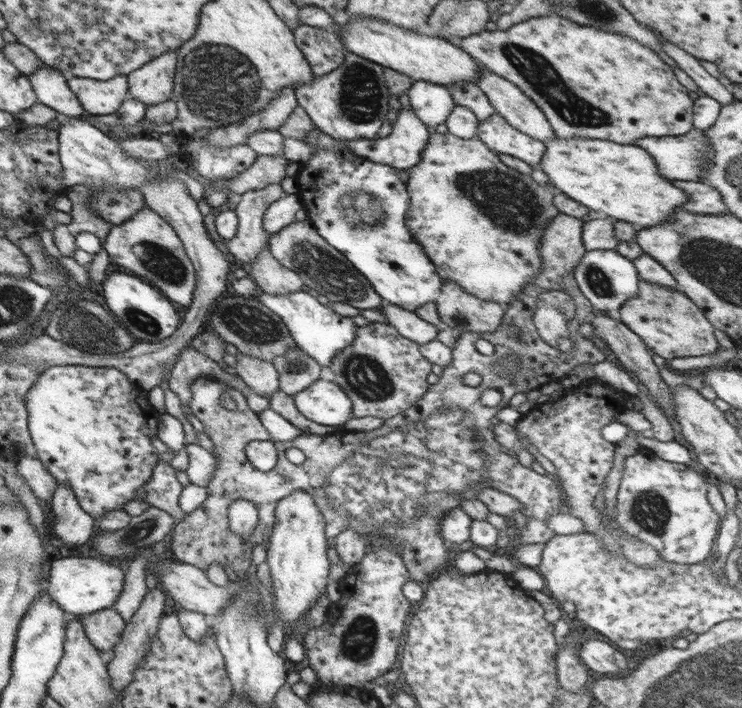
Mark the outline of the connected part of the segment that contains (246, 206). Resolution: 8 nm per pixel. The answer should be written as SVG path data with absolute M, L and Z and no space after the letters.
M271 185L267 188L261 190L250 190L242 195L242 198L238 205L236 206L236 215L238 215L238 232L234 238L230 240L222 239L219 233L217 232L217 220L218 217L213 214L212 218L204 219L204 223L209 230L209 233L212 235L214 240L223 242L227 248L228 252L232 254L233 258L242 261L242 262L254 262L258 258L258 254L269 246L269 237L270 235L264 230L263 227L263 216L268 206L272 202L276 202L280 199L284 199L288 196L280 185Z

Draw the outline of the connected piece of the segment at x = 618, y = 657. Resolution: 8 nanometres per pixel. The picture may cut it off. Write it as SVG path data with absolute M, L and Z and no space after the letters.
M600 639L580 644L580 659L593 676L620 676L630 666L628 657Z

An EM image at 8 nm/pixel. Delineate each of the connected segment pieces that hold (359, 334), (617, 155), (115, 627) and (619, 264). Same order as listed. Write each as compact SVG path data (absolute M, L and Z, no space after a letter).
M369 322L356 330L356 338L352 346L344 348L340 354L332 358L332 364L328 366L334 373L334 382L344 390L347 398L353 403L353 417L365 418L366 416L389 419L404 413L408 408L414 407L428 391L429 384L426 381L428 374L432 372L431 362L421 354L420 345L398 333L398 330L390 324L382 322Z
M558 138L545 143L546 152L540 160L540 167L558 192L566 194L572 200L579 202L582 206L595 210L602 216L612 217L622 222L628 222L635 228L654 228L658 224L664 224L672 218L674 212L682 210L682 204L688 202L688 194L677 188L672 180L664 176L658 167L654 157L638 145L626 145L617 142L590 140L590 138Z
M113 608L90 613L80 619L90 642L104 655L120 642L120 636L126 628L125 620Z
M588 250L580 258L578 266L574 270L582 294L590 301L593 310L610 316L615 321L620 321L620 308L626 300L632 300L638 296L638 282L641 276L631 260L620 255L616 250Z

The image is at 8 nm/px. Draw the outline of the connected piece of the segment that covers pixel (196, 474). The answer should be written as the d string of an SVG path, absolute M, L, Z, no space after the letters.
M184 444L184 450L190 456L188 469L185 471L190 482L206 487L218 469L218 460L199 444Z

